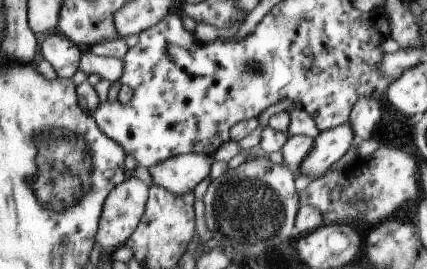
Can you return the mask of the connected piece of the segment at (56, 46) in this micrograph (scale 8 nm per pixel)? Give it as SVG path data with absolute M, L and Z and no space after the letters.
M55 31L48 34L42 42L40 53L52 64L57 78L71 79L79 70L83 50L66 36Z

